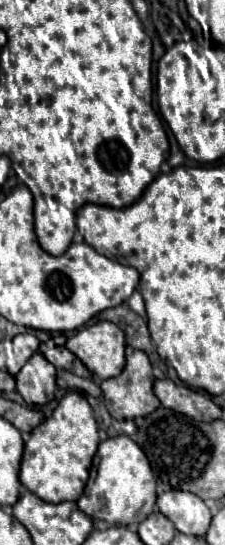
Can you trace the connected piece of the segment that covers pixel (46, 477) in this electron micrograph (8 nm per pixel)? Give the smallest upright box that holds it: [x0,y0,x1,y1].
[19,391,99,503]

